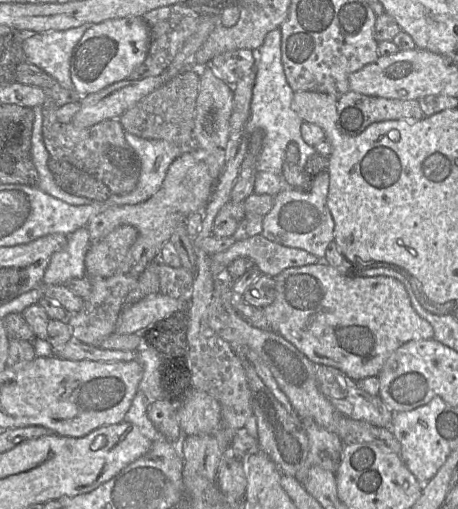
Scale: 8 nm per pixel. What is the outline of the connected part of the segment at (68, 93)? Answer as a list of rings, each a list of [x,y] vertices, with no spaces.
[[[83,24],[80,27],[47,33],[22,32],[25,33],[22,46],[26,61],[42,69],[60,85],[50,89],[43,89],[46,93],[46,97],[52,99],[57,107],[62,107],[67,103],[81,101],[83,98],[83,96],[78,94],[74,89],[70,75],[70,60],[74,47],[80,41],[86,30],[92,25],[94,24]]]

